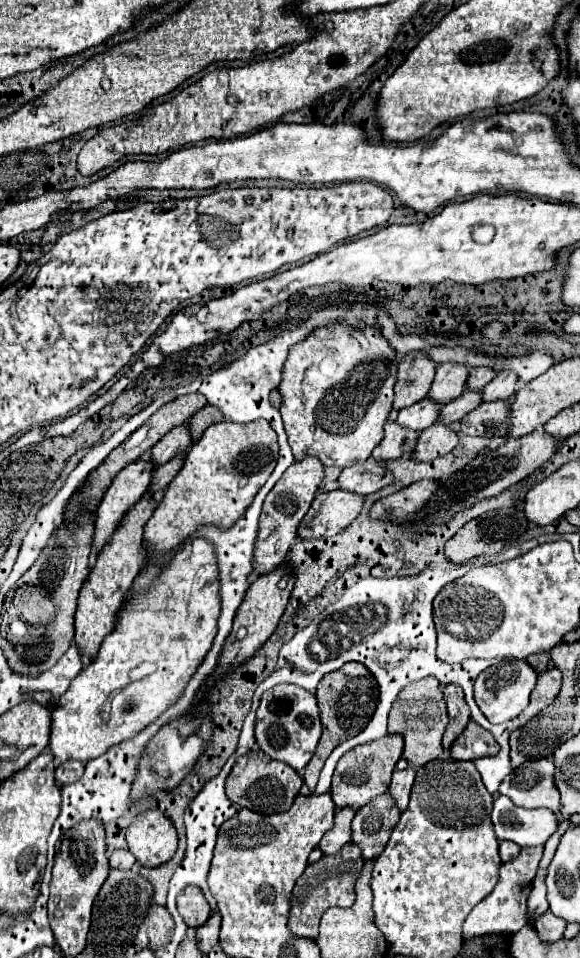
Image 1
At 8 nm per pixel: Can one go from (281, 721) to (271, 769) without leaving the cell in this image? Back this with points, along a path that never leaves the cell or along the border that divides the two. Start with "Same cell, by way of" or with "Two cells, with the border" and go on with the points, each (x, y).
Two cells, with the border (261, 751), (273, 758), (273, 760), (288, 764), (301, 774)

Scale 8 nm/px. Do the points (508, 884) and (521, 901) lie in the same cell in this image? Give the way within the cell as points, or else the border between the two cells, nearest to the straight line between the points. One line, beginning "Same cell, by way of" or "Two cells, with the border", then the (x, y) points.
Same cell, by way of (511, 895), (522, 900)

